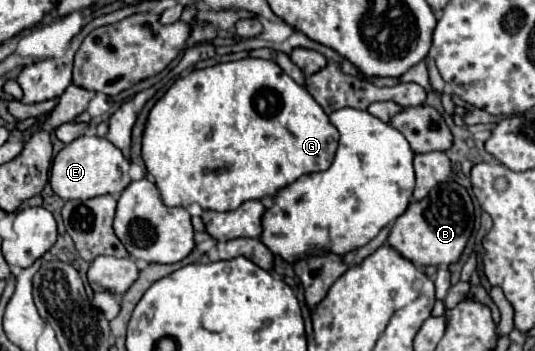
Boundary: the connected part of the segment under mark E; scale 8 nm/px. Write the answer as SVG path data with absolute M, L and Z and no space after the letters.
M92 132L66 144L56 154L50 168L50 186L62 200L90 200L100 194L118 196L128 184L128 160L112 142L108 142L106 138L98 138Z

